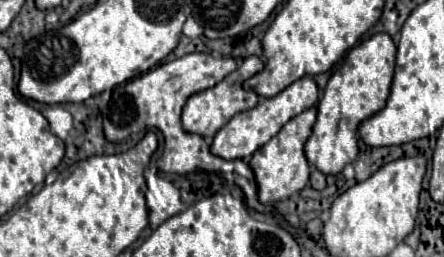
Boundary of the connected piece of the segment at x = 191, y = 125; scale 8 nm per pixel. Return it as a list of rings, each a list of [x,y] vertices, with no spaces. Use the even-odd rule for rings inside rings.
[[[247,57],[241,67],[237,67],[233,73],[229,73],[221,83],[217,83],[215,87],[211,89],[205,89],[205,91],[199,91],[195,95],[191,95],[183,107],[183,117],[181,117],[181,123],[183,123],[183,129],[187,133],[197,133],[205,139],[213,139],[213,135],[235,115],[235,113],[241,113],[241,111],[247,111],[247,109],[253,109],[257,105],[257,95],[251,93],[251,91],[245,91],[243,89],[243,81],[253,77],[255,73],[259,73],[263,69],[263,61],[259,57]]]

